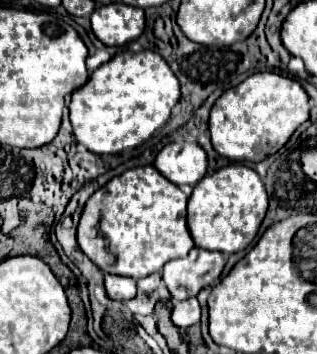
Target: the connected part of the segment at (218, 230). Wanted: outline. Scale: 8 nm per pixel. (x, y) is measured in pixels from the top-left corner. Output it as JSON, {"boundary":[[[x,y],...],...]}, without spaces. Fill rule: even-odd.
{"boundary":[[[229,164],[205,176],[189,198],[187,224],[195,240],[195,246],[205,250],[217,250],[221,254],[233,254],[245,250],[259,232],[265,218],[269,198],[259,174],[243,164]]]}

